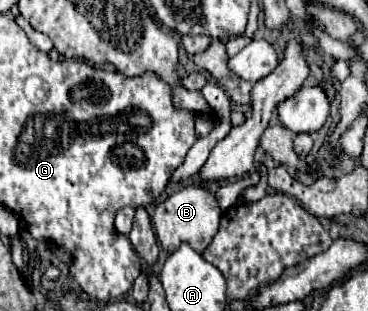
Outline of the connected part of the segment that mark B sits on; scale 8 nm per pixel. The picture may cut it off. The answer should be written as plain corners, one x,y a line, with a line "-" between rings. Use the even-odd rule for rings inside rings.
190,185
190,187
176,191
174,195
170,195
164,203
160,203
156,207
152,225
156,231
156,239
164,251
174,253
174,249
178,249
178,245
186,241
192,245
192,249
202,253
218,231
220,215
222,215
222,209
220,209
216,197
200,185

